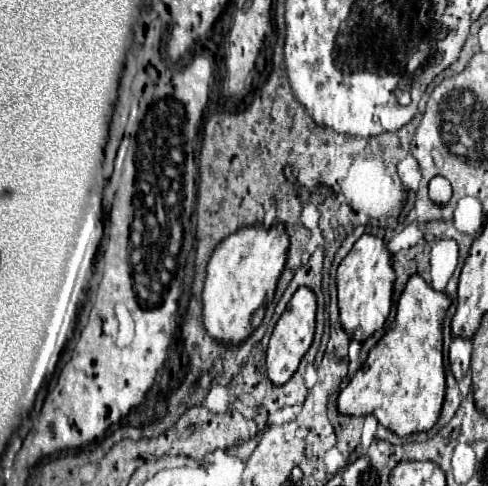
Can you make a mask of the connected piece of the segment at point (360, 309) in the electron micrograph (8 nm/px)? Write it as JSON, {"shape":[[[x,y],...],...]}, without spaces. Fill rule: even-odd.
{"shape":[[[365,233],[351,249],[351,253],[341,261],[337,269],[337,303],[339,303],[339,323],[349,333],[351,339],[363,343],[377,329],[381,329],[391,311],[391,291],[395,273],[391,267],[391,255],[385,241]]]}

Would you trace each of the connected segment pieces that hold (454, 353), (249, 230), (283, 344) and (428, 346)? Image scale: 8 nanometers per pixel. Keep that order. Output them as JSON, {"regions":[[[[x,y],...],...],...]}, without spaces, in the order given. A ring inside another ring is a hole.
{"regions":[[[[455,337],[449,347],[449,365],[457,381],[461,381],[467,375],[469,361],[471,361],[471,341]]],[[[275,223],[269,229],[263,225],[245,225],[215,247],[203,287],[203,323],[213,339],[241,343],[241,339],[247,339],[259,327],[283,273],[287,251],[289,235],[283,223]]],[[[299,287],[291,297],[287,309],[279,317],[267,345],[267,375],[273,383],[287,383],[293,377],[313,341],[313,333],[315,333],[315,293],[309,287]]],[[[413,275],[399,297],[395,323],[375,349],[369,351],[363,367],[339,393],[339,413],[375,415],[385,429],[399,437],[429,431],[437,423],[445,399],[441,323],[449,305],[451,299],[445,293],[429,287],[423,277]]]]}

